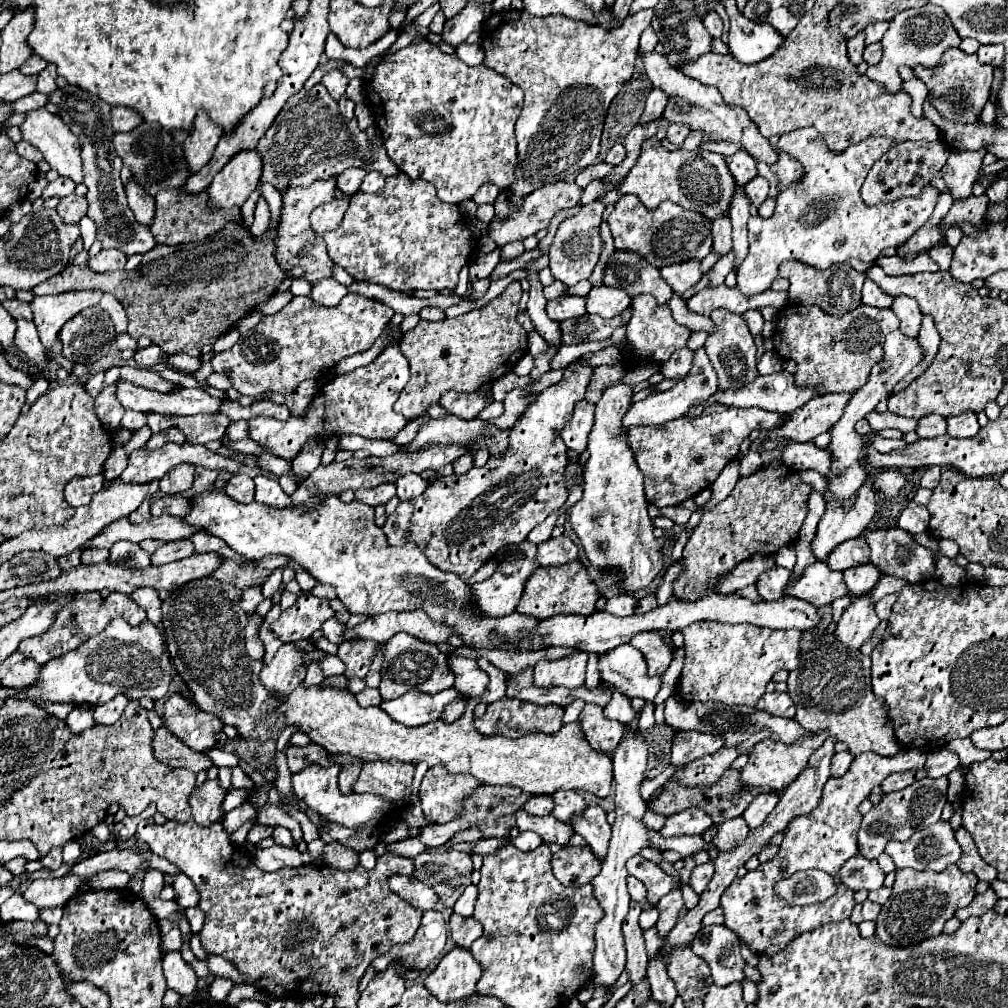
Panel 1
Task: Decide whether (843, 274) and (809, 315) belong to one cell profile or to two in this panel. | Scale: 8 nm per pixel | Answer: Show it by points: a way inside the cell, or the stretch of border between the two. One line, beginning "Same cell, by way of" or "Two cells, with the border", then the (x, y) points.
Two cells, with the border (790, 303), (820, 306), (820, 309), (825, 310), (827, 314), (832, 314), (836, 317), (850, 313), (851, 310), (858, 308), (862, 303)

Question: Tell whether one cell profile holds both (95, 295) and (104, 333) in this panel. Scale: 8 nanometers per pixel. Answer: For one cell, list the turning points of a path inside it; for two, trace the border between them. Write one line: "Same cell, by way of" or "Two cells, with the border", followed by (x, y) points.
Two cells, with the border (62, 356), (62, 342), (59, 338), (59, 332), (63, 329), (63, 326), (73, 316), (79, 314), (79, 312), (99, 305)

